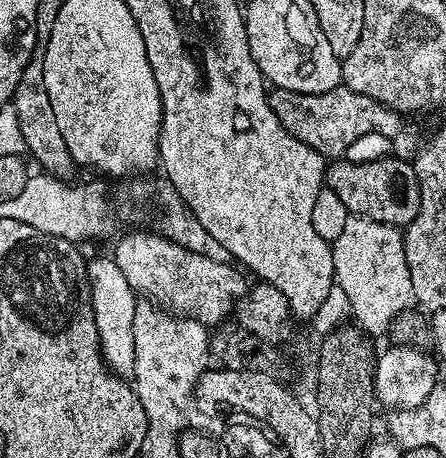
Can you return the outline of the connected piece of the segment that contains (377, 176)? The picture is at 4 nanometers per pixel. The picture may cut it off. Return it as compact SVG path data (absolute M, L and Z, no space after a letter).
M398 155L379 157L376 161L335 159L326 166L325 185L345 203L348 214L367 217L377 223L406 227L421 207L421 187L415 166Z

